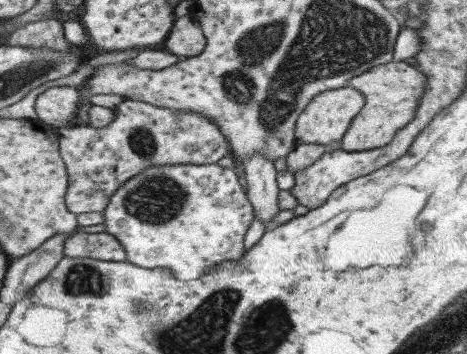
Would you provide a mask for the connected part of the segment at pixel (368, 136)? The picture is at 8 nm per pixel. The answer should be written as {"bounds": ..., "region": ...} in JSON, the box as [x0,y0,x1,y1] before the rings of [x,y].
{"bounds":[340,61,426,152],"region":[[[391,61],[354,77],[349,85],[365,94],[366,105],[351,123],[340,145],[343,150],[359,152],[389,145],[395,131],[415,117],[417,105],[426,89],[426,77],[410,62]]]}

